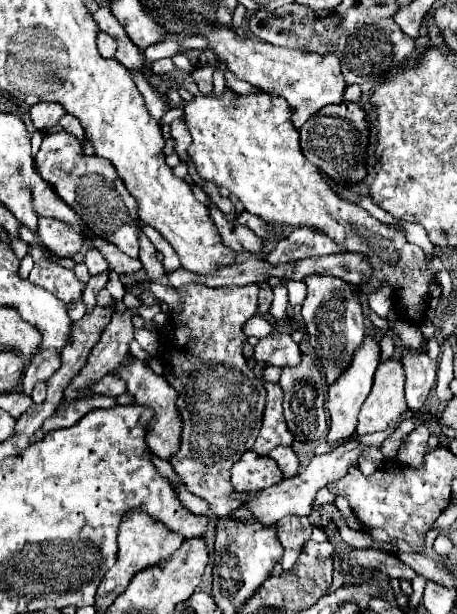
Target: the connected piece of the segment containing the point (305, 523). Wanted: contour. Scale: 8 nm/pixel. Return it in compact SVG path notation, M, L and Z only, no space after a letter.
M286 517L276 525L276 529L278 539L284 545L284 557L280 563L284 569L290 569L294 567L304 543L310 539L314 525L308 517Z

